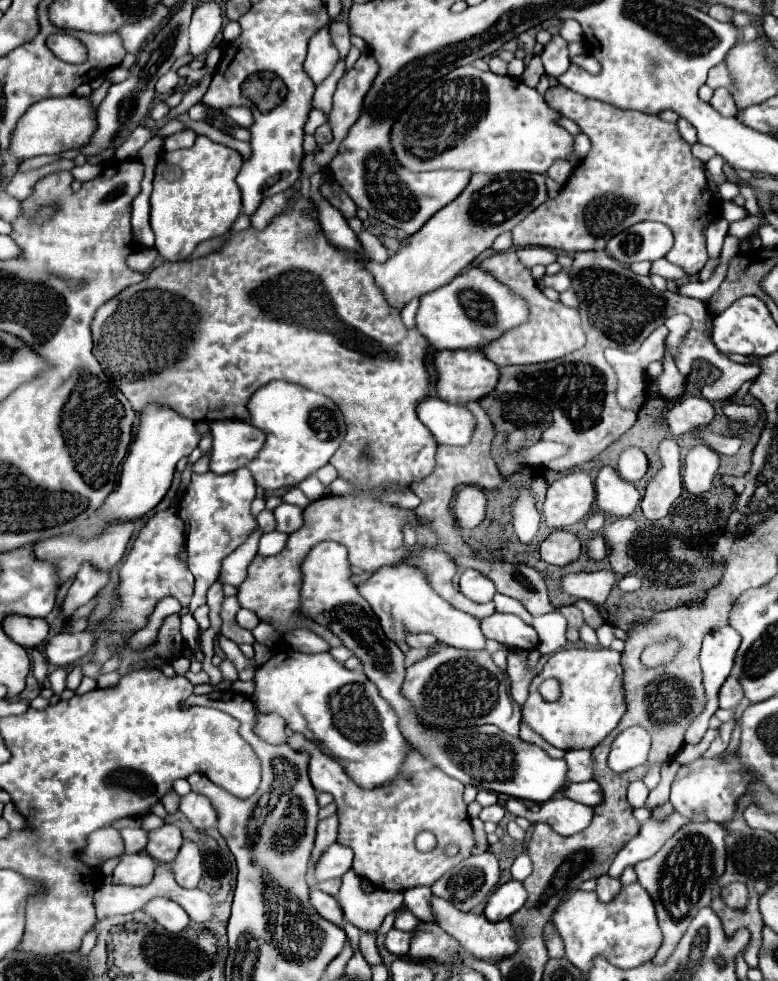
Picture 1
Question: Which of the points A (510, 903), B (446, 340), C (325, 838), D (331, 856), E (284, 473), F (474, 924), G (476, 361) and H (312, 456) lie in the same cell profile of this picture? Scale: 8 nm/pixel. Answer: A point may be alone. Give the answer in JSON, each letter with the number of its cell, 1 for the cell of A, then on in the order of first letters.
{"A":1,"B":2,"C":3,"D":4,"E":5,"F":6,"G":7,"H":5}

